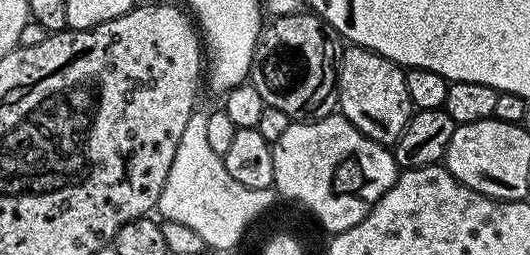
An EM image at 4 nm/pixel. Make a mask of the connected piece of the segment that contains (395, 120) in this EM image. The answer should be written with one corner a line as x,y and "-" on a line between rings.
350,45
349,50
342,49
339,54
339,65
337,67
337,106
340,113
359,132
363,132
371,140
382,144
392,144
397,137
407,128
409,117
415,113
411,104
411,96
407,96
407,80
405,70
390,58
377,54
365,46

